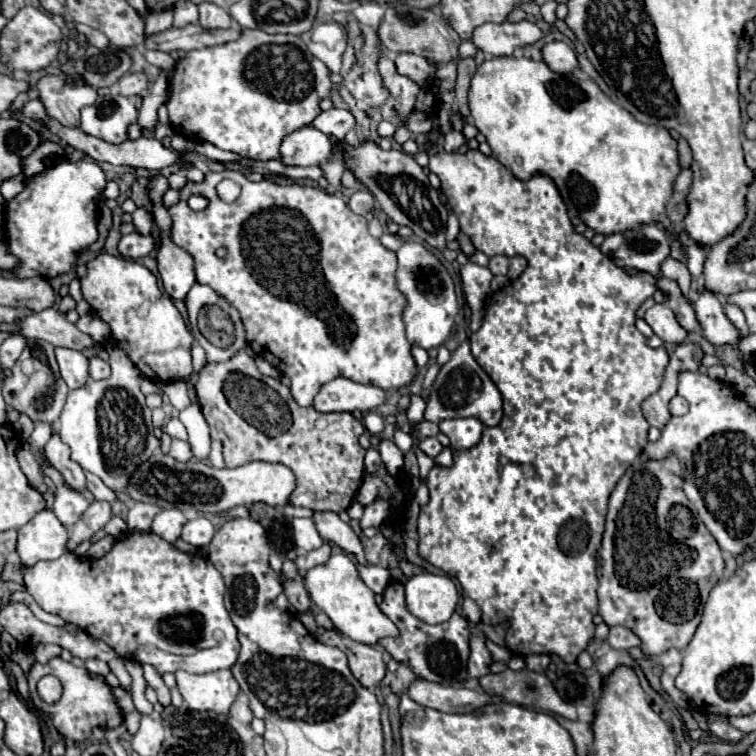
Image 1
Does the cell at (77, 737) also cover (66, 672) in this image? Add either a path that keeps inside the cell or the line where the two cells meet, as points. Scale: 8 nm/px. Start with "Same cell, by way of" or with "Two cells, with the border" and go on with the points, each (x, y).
Same cell, by way of (74, 735), (66, 701)

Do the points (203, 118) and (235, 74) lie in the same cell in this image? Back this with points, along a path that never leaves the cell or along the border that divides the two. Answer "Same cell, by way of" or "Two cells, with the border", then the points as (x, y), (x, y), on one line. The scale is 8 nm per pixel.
Same cell, by way of (208, 97)

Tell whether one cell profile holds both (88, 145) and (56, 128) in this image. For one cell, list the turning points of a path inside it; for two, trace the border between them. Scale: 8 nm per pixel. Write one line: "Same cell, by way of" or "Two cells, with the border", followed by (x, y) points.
Same cell, by way of (72, 137)

